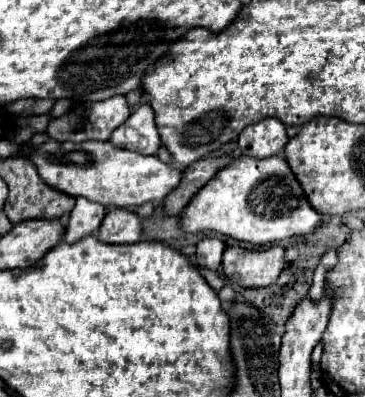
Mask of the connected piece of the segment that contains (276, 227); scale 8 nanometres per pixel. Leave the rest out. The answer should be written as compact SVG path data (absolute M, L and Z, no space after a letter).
M241 156L231 160L231 164L221 168L221 172L193 196L179 220L183 232L213 230L259 246L311 234L319 222L321 214L309 206L301 184L283 156L269 156L263 160Z

